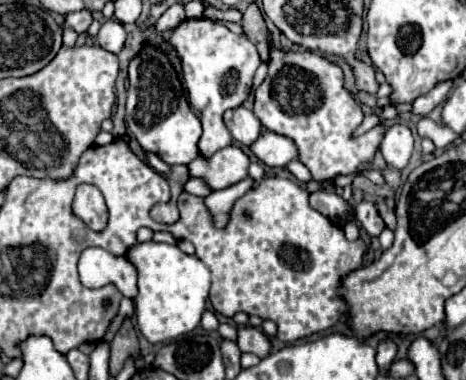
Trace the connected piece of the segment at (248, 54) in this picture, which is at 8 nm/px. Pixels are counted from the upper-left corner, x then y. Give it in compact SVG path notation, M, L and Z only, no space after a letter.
M211 18L183 20L175 28L171 44L175 46L183 64L183 80L189 92L189 104L203 124L203 134L197 142L197 148L199 154L209 160L217 150L233 142L231 132L223 122L223 114L225 110L237 108L247 100L253 74L261 60L255 44L249 42L245 34L233 34L227 26L213 22Z

